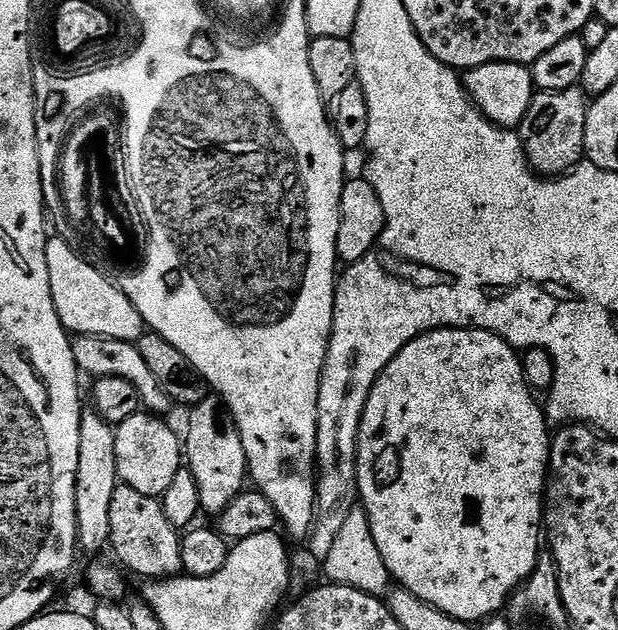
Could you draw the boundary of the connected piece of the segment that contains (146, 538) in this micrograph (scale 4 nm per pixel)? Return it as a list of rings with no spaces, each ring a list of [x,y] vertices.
[[[118,483],[115,494],[111,494],[109,544],[111,552],[113,548],[117,555],[116,563],[126,573],[145,576],[146,581],[166,580],[169,576],[182,575],[181,537],[179,529],[167,522],[167,514],[163,514],[163,506],[158,497],[139,494],[139,490],[131,490],[131,486]]]

